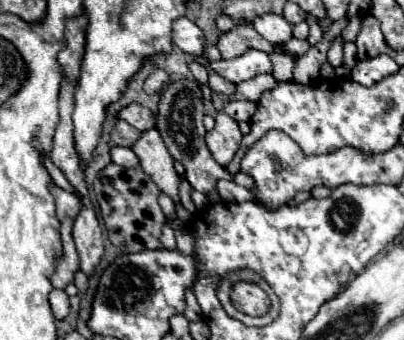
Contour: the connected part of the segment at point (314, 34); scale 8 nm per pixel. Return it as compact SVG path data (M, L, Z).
M307 16L307 20L311 22L311 30L309 30L309 44L313 46L313 44L317 44L321 38L323 38L323 32L321 32L321 28L319 28L319 22L317 22L317 18L315 16Z

